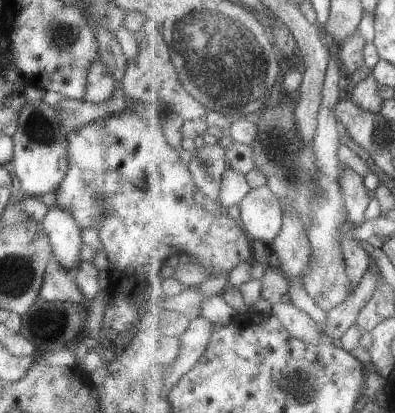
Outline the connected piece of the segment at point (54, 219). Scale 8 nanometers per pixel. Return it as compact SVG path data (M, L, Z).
M53 205L41 225L52 245L53 256L65 269L72 270L80 262L80 249L84 244L75 218L61 206Z

